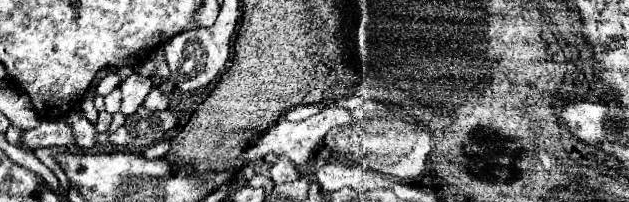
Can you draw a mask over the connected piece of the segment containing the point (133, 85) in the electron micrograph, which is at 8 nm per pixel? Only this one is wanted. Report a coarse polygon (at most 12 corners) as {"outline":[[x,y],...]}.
{"outline":[[133,74],[121,82],[121,112],[129,116],[151,92],[151,80]]}

